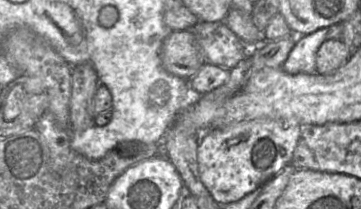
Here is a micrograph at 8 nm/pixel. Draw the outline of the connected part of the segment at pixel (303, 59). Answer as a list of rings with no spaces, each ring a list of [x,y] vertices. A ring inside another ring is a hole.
[[[342,24],[321,28],[311,34],[298,36],[292,50],[282,65],[288,74],[316,73],[316,52],[326,40],[340,40]]]

